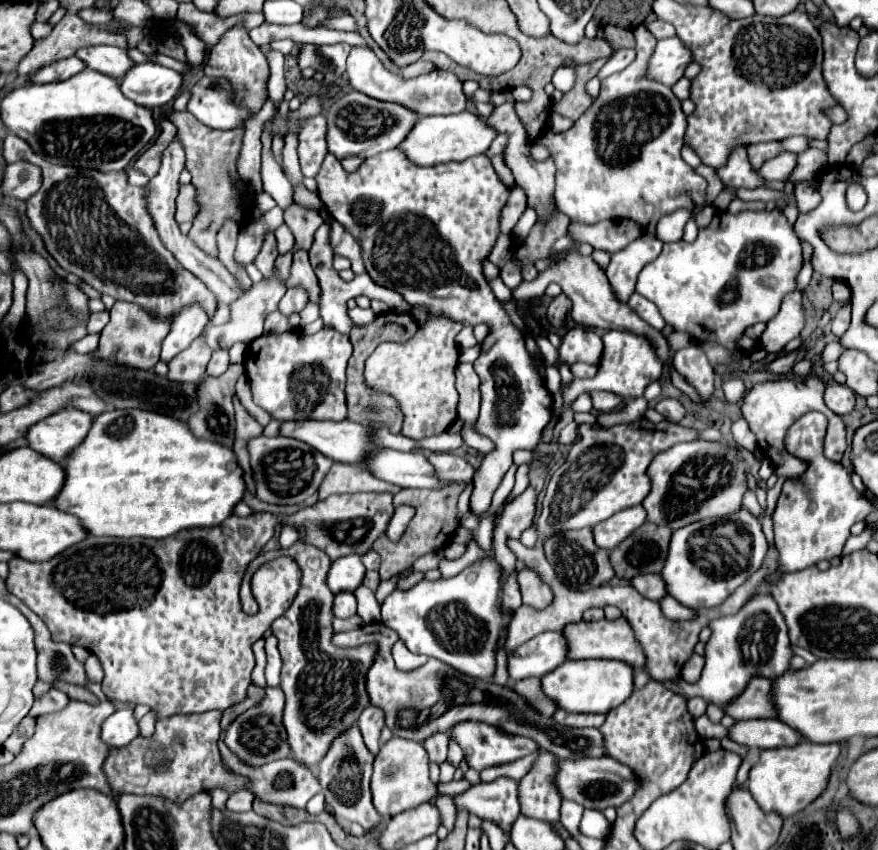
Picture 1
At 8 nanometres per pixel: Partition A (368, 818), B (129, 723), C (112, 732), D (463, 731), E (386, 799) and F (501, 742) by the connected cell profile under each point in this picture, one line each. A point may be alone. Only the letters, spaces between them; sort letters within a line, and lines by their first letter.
A
B C
D F
E

